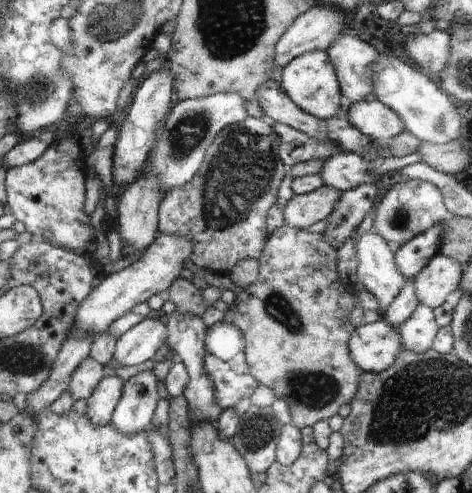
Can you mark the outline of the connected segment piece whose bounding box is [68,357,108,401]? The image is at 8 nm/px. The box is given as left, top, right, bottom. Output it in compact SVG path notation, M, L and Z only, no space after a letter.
M88 357L73 374L68 392L73 399L85 399L87 401L95 393L96 387L106 378L107 374L106 366Z

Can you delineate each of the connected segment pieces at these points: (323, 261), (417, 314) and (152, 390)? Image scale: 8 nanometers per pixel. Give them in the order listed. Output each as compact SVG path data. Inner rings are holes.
M288 225L279 227L273 230L265 239L263 252L257 263L259 264L259 274L253 284L249 284L243 290L235 290L235 301L231 305L226 306L226 312L222 319L225 323L230 323L240 331L244 343L244 362L247 366L249 375L258 383L258 385L265 386L273 392L275 399L280 399L288 405L288 412L290 415L290 425L297 431L304 427L311 427L318 421L323 421L329 417L337 414L337 409L342 404L350 402L350 399L356 392L356 385L359 381L359 374L361 371L349 358L347 351L347 340L349 339L350 332L354 327L349 322L349 313L353 306L356 304L356 298L350 292L350 284L343 284L341 282L336 270L337 254L334 247L329 246L321 233L309 233L305 230L297 230Z
M419 303L409 319L406 319L395 332L402 349L412 354L423 355L432 349L437 330L432 309Z
M150 371L139 372L125 382L123 397L112 417L112 426L125 435L135 435L149 430L157 402L159 380Z

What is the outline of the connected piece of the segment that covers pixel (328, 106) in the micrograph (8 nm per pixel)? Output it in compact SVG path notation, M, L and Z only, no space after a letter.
M324 51L309 52L293 58L289 64L282 68L279 82L281 90L299 110L303 110L303 112L307 112L307 114L315 116L319 120L335 118L344 102L333 66L331 66L331 62L329 62L329 58Z

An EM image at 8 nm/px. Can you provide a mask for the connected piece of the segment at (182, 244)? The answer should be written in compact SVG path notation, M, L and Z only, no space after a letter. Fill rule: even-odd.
M161 233L136 263L117 274L107 275L95 288L90 298L79 307L78 320L73 331L76 335L95 333L97 336L106 333L116 319L133 311L140 303L147 303L158 293L168 292L180 278L185 262L193 258L194 246L191 240L179 234Z

